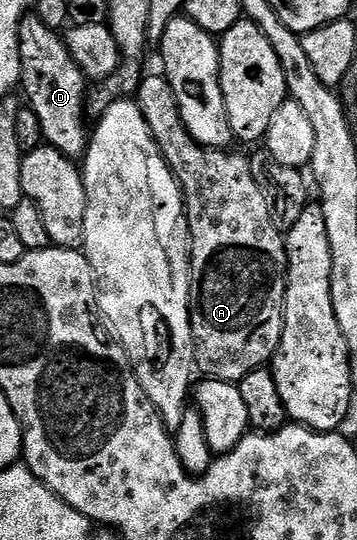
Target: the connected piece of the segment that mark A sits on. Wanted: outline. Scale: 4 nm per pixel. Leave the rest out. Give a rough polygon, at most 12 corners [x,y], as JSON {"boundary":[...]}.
{"boundary":[[160,73],[141,107],[185,196],[195,366],[272,363],[287,252],[251,161],[187,132]]}

